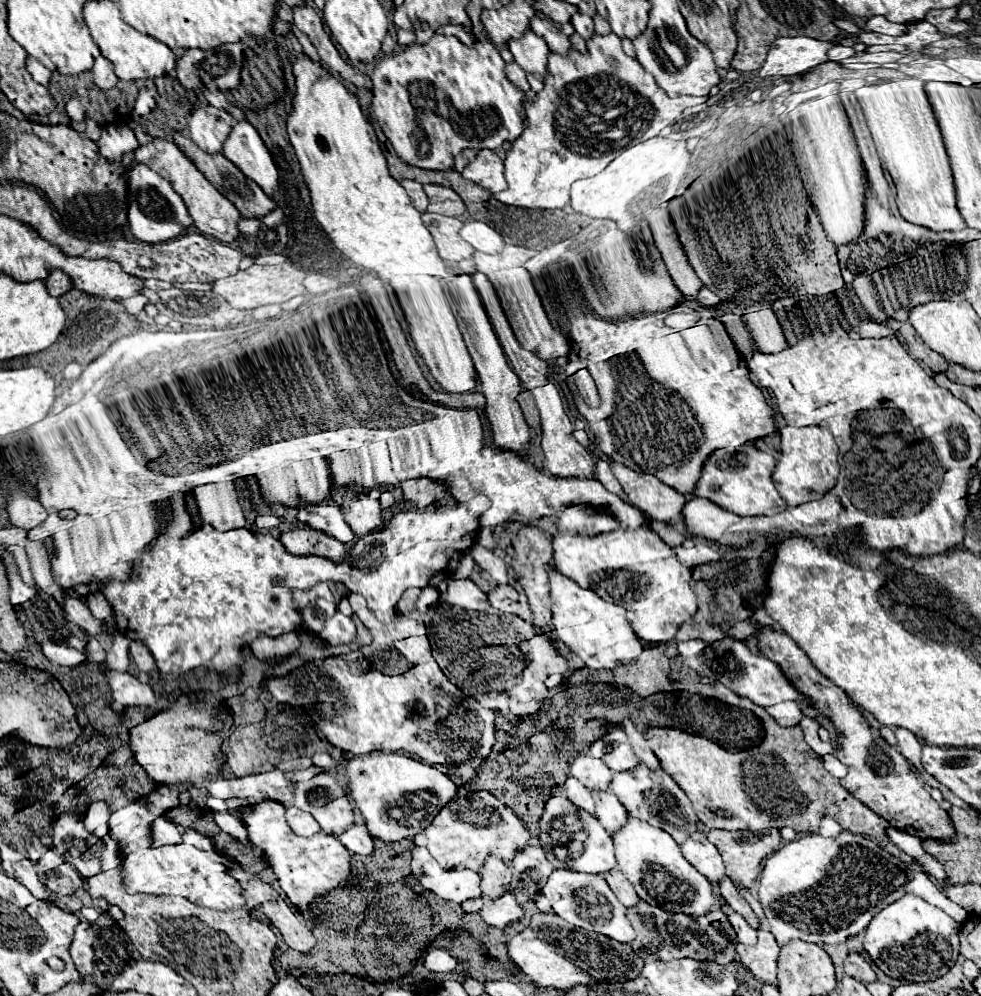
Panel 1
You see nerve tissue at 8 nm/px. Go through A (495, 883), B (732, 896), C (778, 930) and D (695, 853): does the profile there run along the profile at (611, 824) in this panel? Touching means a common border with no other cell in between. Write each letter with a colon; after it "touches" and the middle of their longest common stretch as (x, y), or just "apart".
A: apart
B: apart
C: apart
D: apart

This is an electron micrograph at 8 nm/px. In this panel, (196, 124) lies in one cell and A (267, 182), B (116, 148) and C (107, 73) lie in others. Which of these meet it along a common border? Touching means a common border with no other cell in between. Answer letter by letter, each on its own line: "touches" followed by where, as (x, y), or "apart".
A: touches (227, 136)
B: apart
C: apart

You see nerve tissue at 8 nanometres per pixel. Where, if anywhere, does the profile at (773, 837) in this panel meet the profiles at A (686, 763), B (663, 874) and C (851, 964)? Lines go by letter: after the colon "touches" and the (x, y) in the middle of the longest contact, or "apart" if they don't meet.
A: touches (745, 829)
B: apart
C: apart

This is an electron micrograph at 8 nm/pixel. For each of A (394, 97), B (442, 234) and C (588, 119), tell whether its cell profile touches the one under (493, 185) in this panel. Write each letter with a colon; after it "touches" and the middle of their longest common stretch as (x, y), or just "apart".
A: touches (486, 148)
B: apart
C: touches (505, 179)

